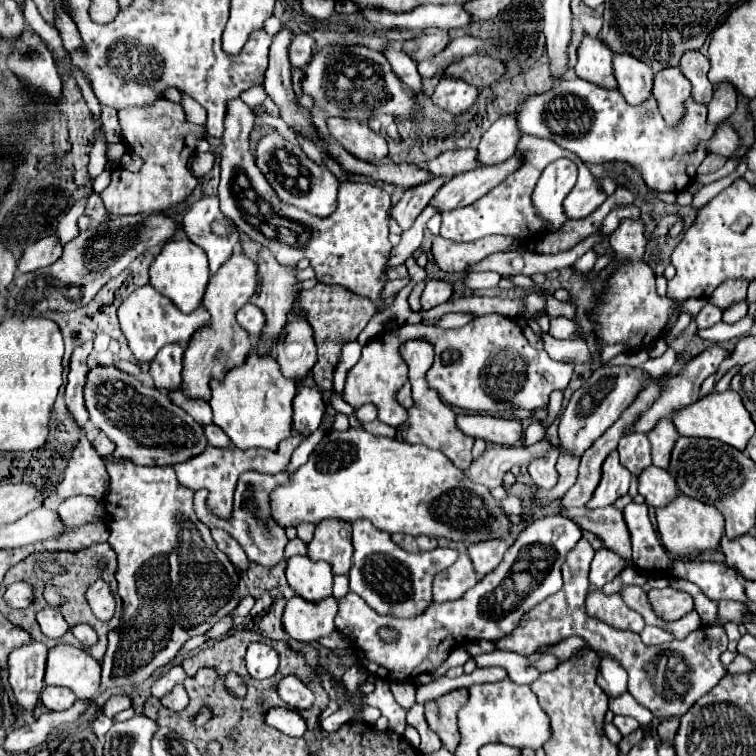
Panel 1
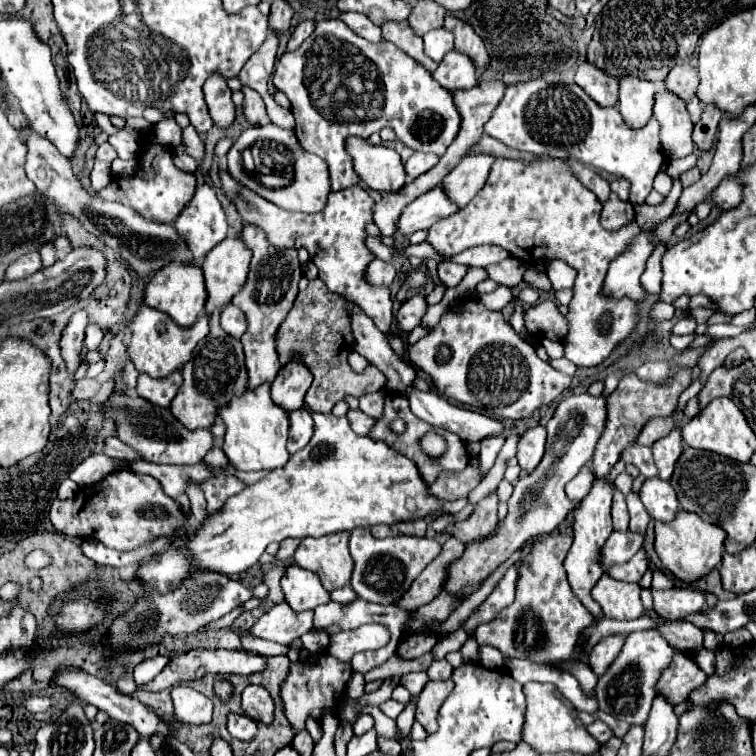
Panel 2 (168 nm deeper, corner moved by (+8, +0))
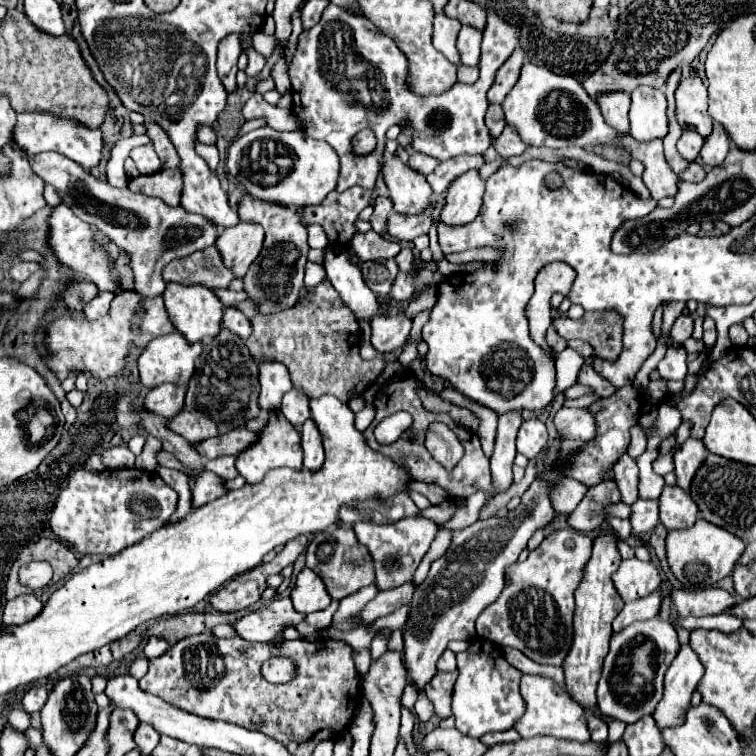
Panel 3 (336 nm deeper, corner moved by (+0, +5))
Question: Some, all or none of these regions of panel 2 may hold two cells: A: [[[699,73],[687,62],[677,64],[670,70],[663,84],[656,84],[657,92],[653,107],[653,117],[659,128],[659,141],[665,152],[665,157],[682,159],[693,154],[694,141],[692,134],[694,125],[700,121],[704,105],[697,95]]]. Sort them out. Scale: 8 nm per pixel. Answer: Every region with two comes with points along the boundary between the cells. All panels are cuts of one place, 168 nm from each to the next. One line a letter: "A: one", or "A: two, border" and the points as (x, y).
A: two, border (663, 84), (668, 92), (674, 94), (684, 103), (688, 118), (694, 124)

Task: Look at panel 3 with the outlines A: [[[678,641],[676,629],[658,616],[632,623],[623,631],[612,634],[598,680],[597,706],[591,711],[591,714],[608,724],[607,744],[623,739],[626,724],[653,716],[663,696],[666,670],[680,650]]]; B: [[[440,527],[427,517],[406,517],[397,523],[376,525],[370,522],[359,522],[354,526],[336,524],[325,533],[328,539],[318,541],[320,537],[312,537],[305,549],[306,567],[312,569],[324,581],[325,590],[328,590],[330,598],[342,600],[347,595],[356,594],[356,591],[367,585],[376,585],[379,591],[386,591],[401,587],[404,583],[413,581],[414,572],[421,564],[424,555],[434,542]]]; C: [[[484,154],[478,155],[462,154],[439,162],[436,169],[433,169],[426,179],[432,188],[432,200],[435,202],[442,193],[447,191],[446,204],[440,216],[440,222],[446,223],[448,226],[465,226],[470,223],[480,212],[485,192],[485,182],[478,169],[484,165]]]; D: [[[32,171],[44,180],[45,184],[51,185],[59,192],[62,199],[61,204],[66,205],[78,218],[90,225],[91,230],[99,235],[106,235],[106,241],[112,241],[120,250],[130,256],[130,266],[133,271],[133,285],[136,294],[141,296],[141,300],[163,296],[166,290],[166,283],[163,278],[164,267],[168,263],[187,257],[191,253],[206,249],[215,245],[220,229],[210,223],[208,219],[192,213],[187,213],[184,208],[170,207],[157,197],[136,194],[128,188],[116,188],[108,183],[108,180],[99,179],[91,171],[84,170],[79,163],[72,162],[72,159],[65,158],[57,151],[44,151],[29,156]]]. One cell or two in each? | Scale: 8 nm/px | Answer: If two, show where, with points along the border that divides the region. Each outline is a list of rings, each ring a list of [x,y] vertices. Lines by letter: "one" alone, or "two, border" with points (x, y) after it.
A: two, border (596, 706), (601, 712), (626, 723)
B: two, border (353, 526), (352, 529), (356, 539), (365, 546), (371, 557), (374, 575), (373, 583)
C: two, border (477, 170), (470, 168), (464, 171), (447, 187), (447, 190)
D: one

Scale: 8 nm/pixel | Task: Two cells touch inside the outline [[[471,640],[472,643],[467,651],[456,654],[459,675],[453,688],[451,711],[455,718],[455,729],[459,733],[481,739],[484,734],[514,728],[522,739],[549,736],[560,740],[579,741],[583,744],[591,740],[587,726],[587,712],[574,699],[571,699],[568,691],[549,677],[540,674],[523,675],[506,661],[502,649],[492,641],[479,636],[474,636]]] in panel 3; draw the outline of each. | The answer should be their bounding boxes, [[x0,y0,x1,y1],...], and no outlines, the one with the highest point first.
[[451,636,525,739],[514,674,591,744]]

